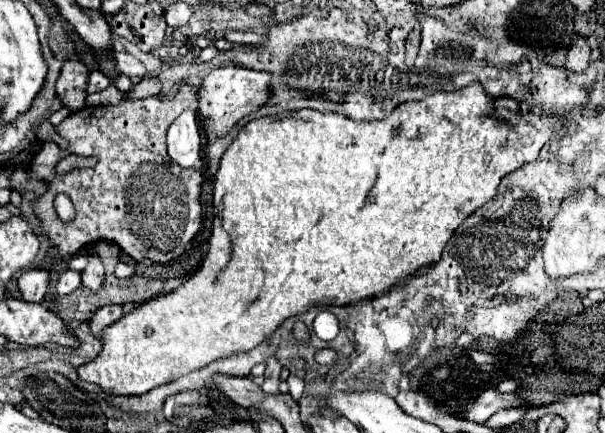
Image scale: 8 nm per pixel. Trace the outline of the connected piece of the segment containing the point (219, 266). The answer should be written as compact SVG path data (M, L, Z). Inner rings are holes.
M470 84L464 86L464 90L456 90L452 94L432 94L418 102L406 102L400 104L388 118L376 120L376 122L354 122L342 114L322 114L322 112L310 112L308 120L300 118L286 118L286 116L266 116L266 118L254 118L244 126L236 140L228 146L220 160L218 168L218 180L214 182L214 220L212 220L212 240L208 254L202 262L202 266L174 292L152 298L140 306L136 306L130 314L124 314L118 322L108 326L104 330L104 342L102 352L82 366L78 366L78 376L84 382L98 384L104 392L114 396L136 396L144 394L156 386L168 384L192 370L198 370L202 366L208 366L214 360L228 358L234 354L242 354L246 350L256 348L264 338L268 338L286 318L306 314L314 306L346 306L350 302L366 300L380 296L382 292L388 292L390 288L402 286L408 276L412 276L418 268L432 266L440 260L440 254L454 234L454 230L480 206L484 206L488 200L496 196L498 184L502 176L506 176L512 170L518 170L520 166L534 162L540 148L558 134L562 126L562 118L558 116L544 116L534 112L512 112L510 118L498 120L494 118L494 102L480 90L480 86ZM222 236L222 240L228 242L216 242Z

